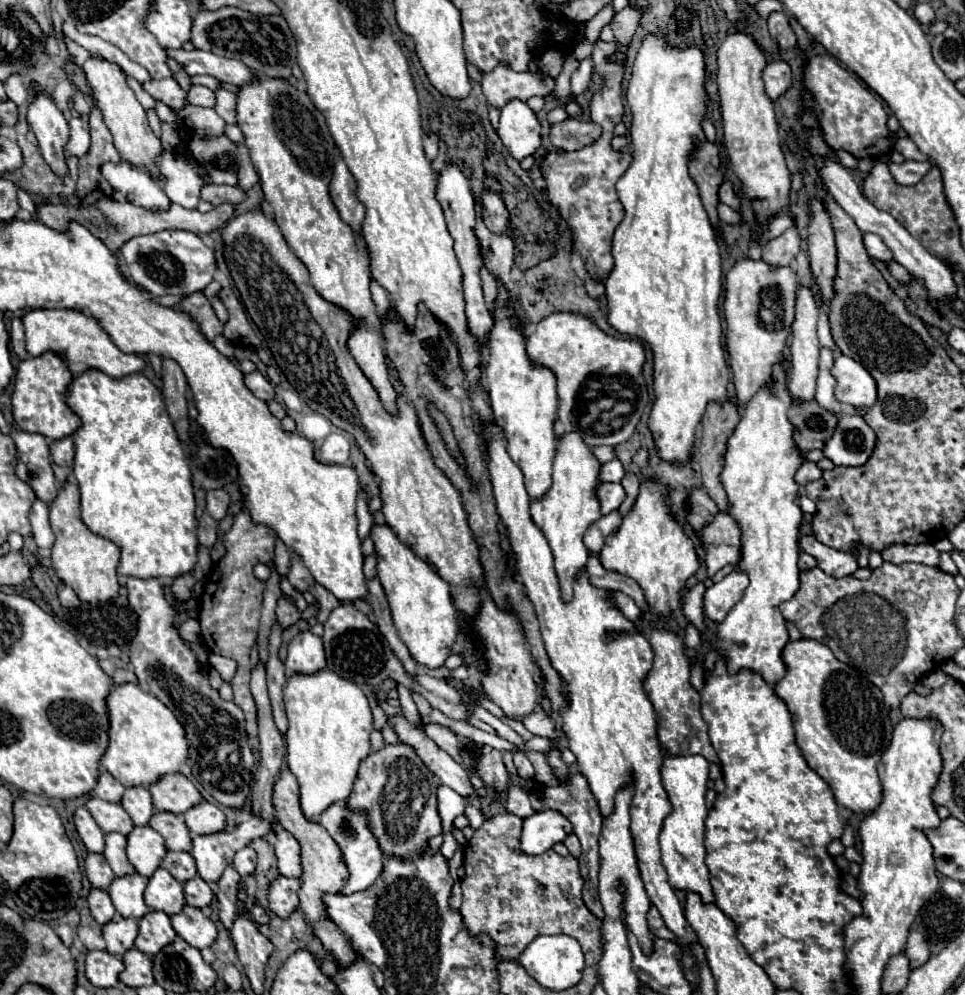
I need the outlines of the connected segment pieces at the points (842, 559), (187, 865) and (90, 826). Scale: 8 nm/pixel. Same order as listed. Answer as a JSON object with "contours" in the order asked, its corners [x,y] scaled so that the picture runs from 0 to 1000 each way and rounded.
{"contours":[[[[830,539],[828,549],[830,553],[845,559],[849,565],[849,571],[861,579],[880,579],[890,571],[886,555],[861,553],[859,549],[853,549],[845,539]]],[[[173,856],[173,860],[169,862],[169,872],[185,886],[194,886],[194,882],[204,880],[202,862],[198,862],[198,858],[194,856]]],[[[82,812],[78,816],[78,830],[80,830],[80,836],[82,836],[86,848],[90,850],[90,854],[105,858],[107,856],[107,836],[101,830],[101,826],[94,822],[90,812]]]]}

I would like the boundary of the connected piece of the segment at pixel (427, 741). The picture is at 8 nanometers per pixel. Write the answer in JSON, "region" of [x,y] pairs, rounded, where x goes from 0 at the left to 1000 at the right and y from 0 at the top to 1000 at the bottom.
{"region":[[[416,718],[405,720],[403,722],[409,730],[409,736],[413,738],[413,744],[428,750],[432,754],[432,758],[436,760],[436,764],[442,768],[442,772],[453,778],[453,782],[457,784],[457,788],[469,792],[474,798],[478,798],[480,802],[492,804],[496,802],[490,788],[486,786],[486,776],[474,768],[463,756],[459,756],[440,736],[438,732],[430,732],[426,730]]]}

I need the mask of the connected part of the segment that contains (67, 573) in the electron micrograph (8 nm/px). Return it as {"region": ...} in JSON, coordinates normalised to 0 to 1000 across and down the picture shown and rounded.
{"region":[[[72,482],[61,492],[59,501],[51,509],[51,525],[57,535],[57,547],[53,553],[53,567],[59,579],[74,589],[86,605],[109,605],[121,599],[121,569],[123,569],[123,551],[107,541],[96,537],[84,523],[84,507],[82,507],[82,488],[78,482]]]}

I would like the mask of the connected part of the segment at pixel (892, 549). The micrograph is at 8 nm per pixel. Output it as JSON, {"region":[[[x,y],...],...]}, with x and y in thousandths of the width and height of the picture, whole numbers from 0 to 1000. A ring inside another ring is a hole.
{"region":[[[932,547],[932,549],[919,549],[919,553],[913,555],[917,565],[934,567],[934,565],[952,565],[961,569],[973,567],[973,555],[965,547]]]}

